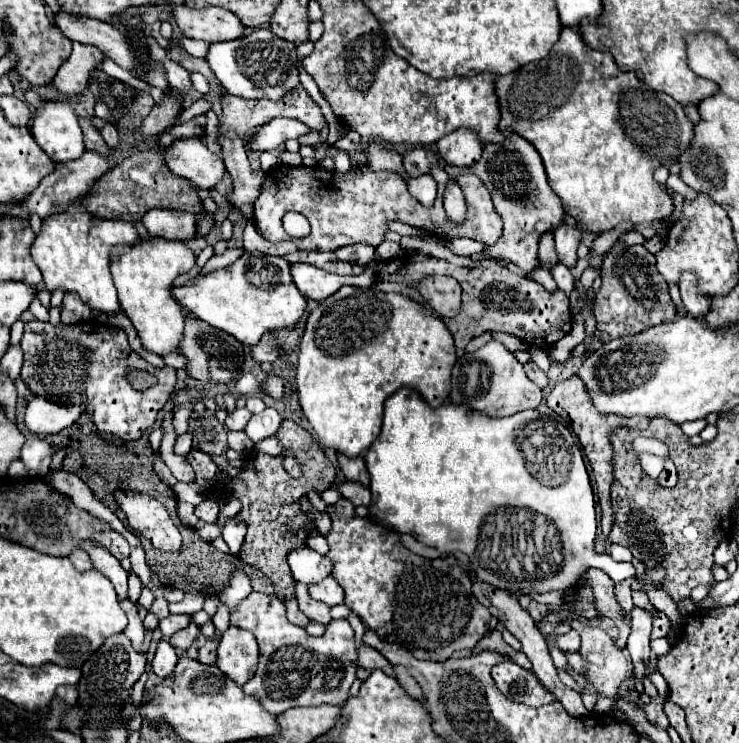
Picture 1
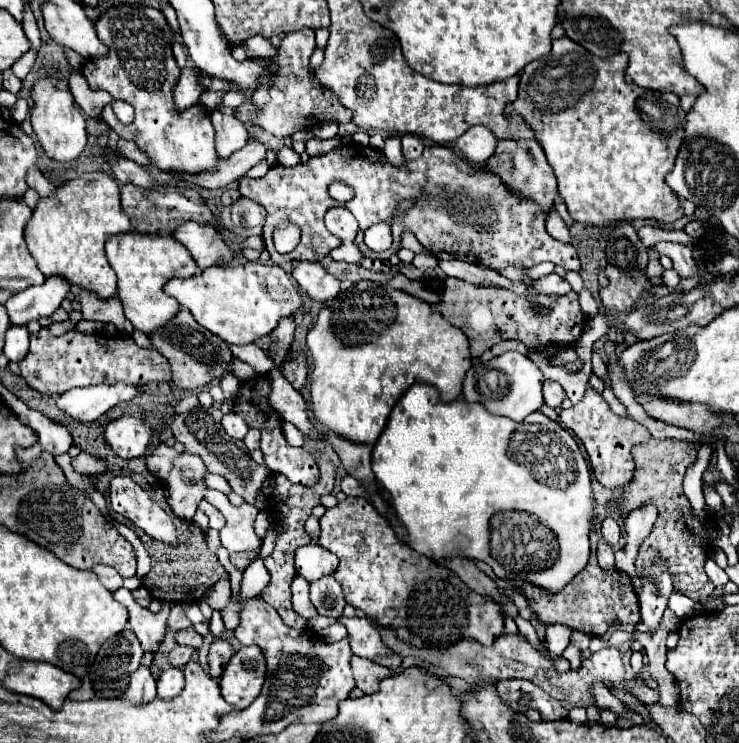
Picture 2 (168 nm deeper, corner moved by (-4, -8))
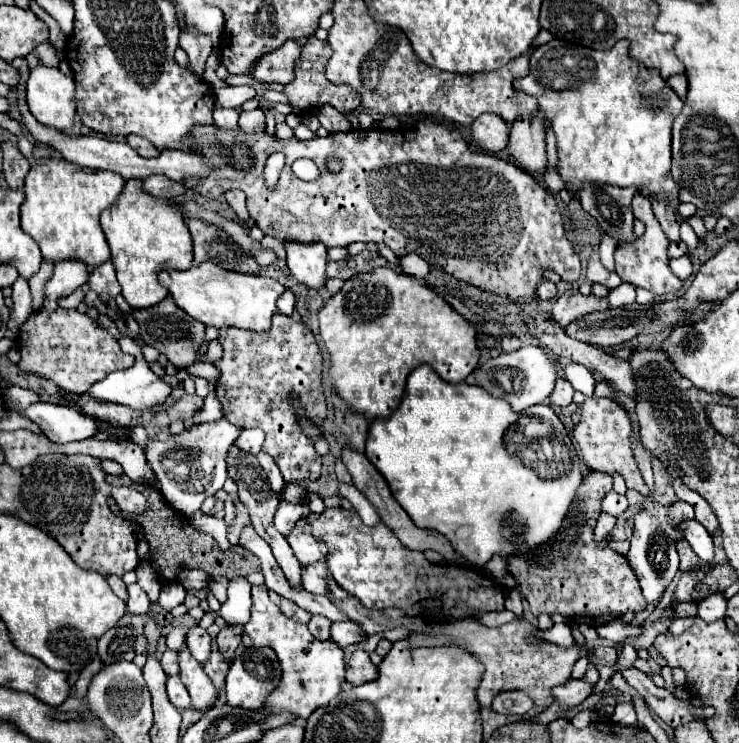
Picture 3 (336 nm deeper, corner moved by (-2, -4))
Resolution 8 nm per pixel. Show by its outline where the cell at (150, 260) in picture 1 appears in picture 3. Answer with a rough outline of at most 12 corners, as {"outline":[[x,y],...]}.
{"outline":[[128,179],[100,215],[132,309],[168,295],[162,269],[192,265],[172,201]]}

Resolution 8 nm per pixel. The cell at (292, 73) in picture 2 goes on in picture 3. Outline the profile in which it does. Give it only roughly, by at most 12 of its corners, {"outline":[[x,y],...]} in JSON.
{"outline":[[314,35],[286,85],[296,115],[330,103],[358,109],[358,93],[324,77],[332,47]]}

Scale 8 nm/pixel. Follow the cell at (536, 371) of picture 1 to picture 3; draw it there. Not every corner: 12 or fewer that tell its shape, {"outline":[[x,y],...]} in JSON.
{"outline":[[558,379],[550,401],[556,407],[572,403],[572,385]]}

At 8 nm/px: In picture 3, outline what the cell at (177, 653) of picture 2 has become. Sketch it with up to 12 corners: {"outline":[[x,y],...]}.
{"outline":[[166,651],[160,665],[166,675],[178,675],[178,653]]}

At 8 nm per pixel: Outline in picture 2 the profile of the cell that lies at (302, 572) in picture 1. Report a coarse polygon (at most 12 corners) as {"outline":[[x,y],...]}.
{"outline":[[320,545],[298,547],[294,563],[308,583],[332,575],[338,557]]}

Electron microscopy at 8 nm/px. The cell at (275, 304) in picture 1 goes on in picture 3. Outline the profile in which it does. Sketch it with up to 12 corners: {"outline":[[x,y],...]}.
{"outline":[[214,263],[158,277],[204,325],[268,331],[286,291]]}

